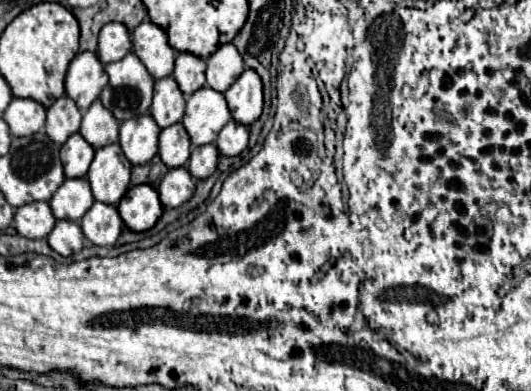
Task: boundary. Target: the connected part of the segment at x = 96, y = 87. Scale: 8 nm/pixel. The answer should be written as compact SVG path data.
M83 51L77 53L71 61L65 77L65 91L79 109L87 109L101 93L103 85L107 85L107 75L103 73L103 63L99 61L97 53Z

